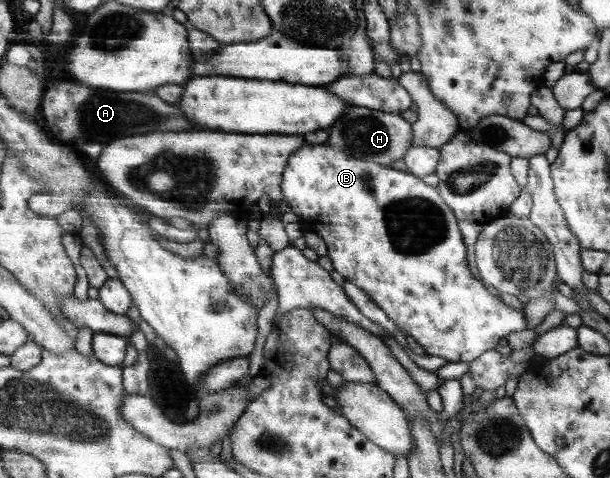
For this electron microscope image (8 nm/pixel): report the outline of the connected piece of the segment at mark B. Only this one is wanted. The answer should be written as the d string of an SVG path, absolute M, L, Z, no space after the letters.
M303 144L288 158L287 167L284 168L282 184L280 190L283 191L283 208L289 209L293 215L296 215L297 222L302 228L302 232L315 233L326 244L326 255L332 263L333 271L341 275L344 282L350 282L359 287L396 325L399 330L406 333L422 347L428 356L436 355L442 357L447 362L456 363L456 361L474 361L477 357L483 355L489 349L492 349L500 337L506 338L508 333L532 329L533 322L527 321L523 309L512 309L502 300L498 301L494 295L490 295L480 281L476 281L466 265L466 247L460 237L460 231L456 227L456 217L447 207L443 199L439 197L439 191L434 186L428 186L419 181L419 178L401 172L390 166L383 166L377 162L362 161L346 154L343 150L335 149L334 146L324 144Z

